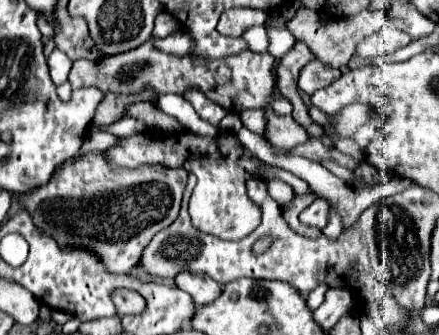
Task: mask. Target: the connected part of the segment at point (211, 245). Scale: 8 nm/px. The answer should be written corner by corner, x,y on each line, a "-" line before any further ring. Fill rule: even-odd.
188,175
188,185
184,191
182,209
180,209
178,219
170,227
166,227
158,235
154,235
154,239
150,241
150,245
142,253
140,265
144,267
146,273
150,273
154,277
174,277
180,271
190,271
190,273
206,273
214,281
218,281
220,285
234,281
234,279
240,279
240,277
276,279
276,281
290,283
294,289
298,289
298,293
302,297
306,297
320,283
328,283
326,277
328,277
330,269
334,269
336,265
340,269
346,269
350,263
352,265
360,263
360,253
362,253
364,245
362,245
362,233
358,233
356,225
348,227
338,239
328,239
326,235
320,235
316,239
308,239
308,237
296,235
282,219
280,207
270,197
268,185
264,179
246,181
246,189
252,191
252,203
256,203
262,211
262,223
250,235
246,235
242,241
224,241
224,239
218,239
214,235
196,231
196,227
192,227
190,215
188,215
188,199
192,195
194,185
196,185
196,177
-
270,233
276,237
276,243
272,245
272,249
268,249
264,255
254,255
252,243
258,237
270,235

